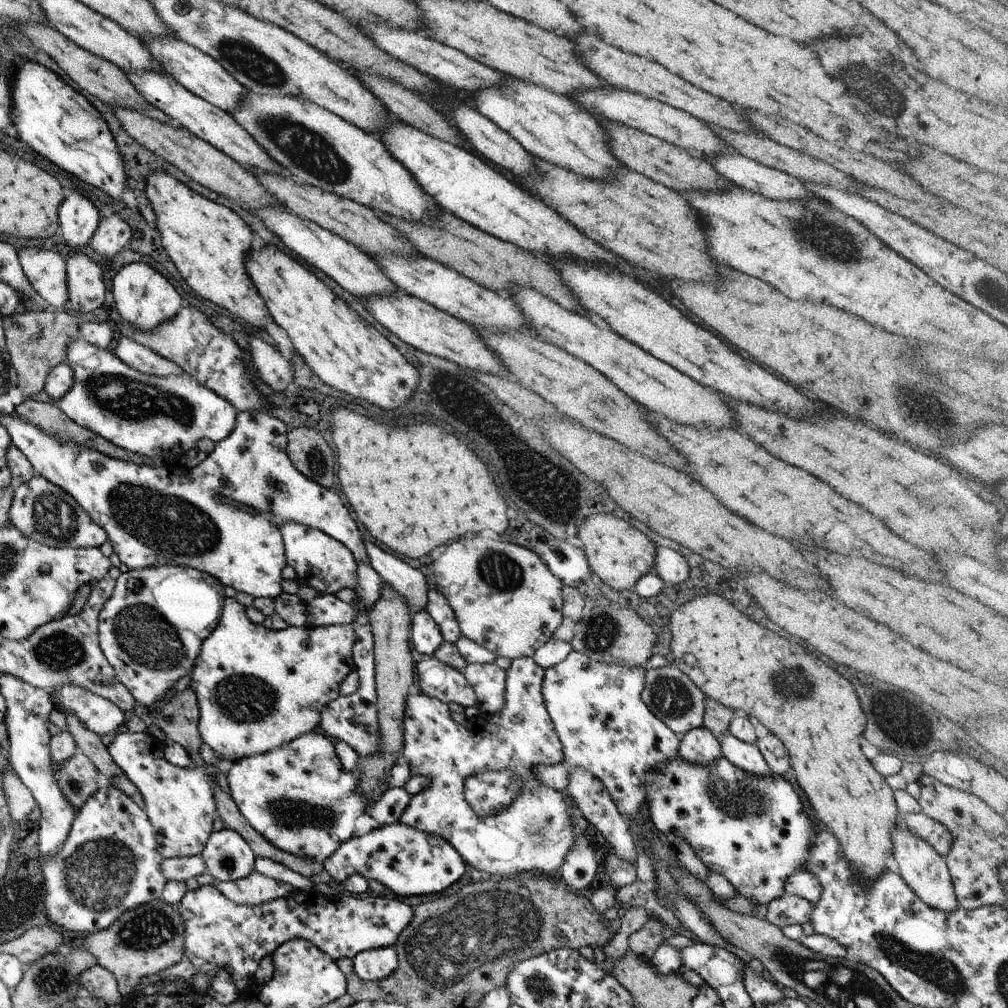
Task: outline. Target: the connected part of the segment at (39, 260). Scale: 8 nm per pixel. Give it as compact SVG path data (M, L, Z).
M35 246L18 248L16 255L31 288L57 311L67 310L65 263L61 255Z

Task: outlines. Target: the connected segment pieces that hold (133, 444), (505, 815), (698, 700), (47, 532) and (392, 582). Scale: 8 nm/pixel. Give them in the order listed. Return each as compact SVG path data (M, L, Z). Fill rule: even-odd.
M81 338L68 345L64 362L71 367L73 376L71 388L57 402L59 410L75 424L133 454L162 458L166 463L175 462L183 458L187 450L195 448L199 439L216 443L234 427L235 407L186 373L170 377L144 375L123 364L111 349L97 348Z
M531 657L513 659L504 678L503 706L495 714L470 712L466 722L461 724L451 720L446 703L435 697L417 692L407 695L404 702L401 760L406 762L411 775L427 777L430 785L409 797L398 821L415 830L440 836L460 854L465 864L483 871L485 876L507 878L519 873L538 873L556 878L563 857L573 842L575 827L571 826L565 792L543 786L530 771L533 765L556 765L563 760L561 743L542 701L543 673L544 670ZM503 769L512 770L520 778L519 794L505 810L479 817L465 802L462 782L467 775L481 770Z
M675 664L659 668L646 667L643 690L640 695L643 704L651 711L651 714L677 737L688 730L702 726L705 696Z
M41 476L31 477L26 483L21 483L12 490L7 518L7 526L48 547L98 548L107 540L104 530L89 518L71 495Z
M362 536L361 538L365 552L367 553L368 562L373 567L373 570L382 578L383 583L388 584L396 593L400 594L410 612L415 613L421 609L424 610L428 586L426 578L423 576L423 571L409 567L409 565L401 561L397 556L393 556L391 552L385 552L376 543L364 540Z

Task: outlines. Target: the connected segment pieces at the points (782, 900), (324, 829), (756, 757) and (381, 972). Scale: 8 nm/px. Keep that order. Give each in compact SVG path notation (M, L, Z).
M784 892L765 905L765 920L782 929L809 920L811 904L804 898Z
M320 730L309 731L307 734L302 734L264 753L232 761L232 766L226 774L230 797L233 799L235 806L237 806L237 810L243 815L244 820L248 822L248 825L251 826L256 833L259 833L268 843L271 843L275 848L283 852L295 855L296 857L311 859L321 864L330 854L333 854L333 852L337 850L337 847L341 845L342 842L352 837L355 818L365 813L367 806L370 804L358 791L358 776L355 776L355 774L343 768L343 765L339 762L335 754L332 743L333 740Z
M729 732L714 737L718 740L722 756L733 766L757 776L769 775L770 770L754 743L743 742Z
M394 946L366 950L352 959L352 972L362 981L378 981L396 969L398 958Z

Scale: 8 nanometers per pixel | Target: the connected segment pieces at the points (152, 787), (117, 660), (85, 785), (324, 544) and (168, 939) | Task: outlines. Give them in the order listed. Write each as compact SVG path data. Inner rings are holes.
M121 729L114 734L106 749L113 762L141 793L144 813L154 830L157 852L164 859L199 855L215 818L212 786L215 785L217 764L181 768L164 759L163 747L163 742L146 732L130 733Z
M158 566L144 569L128 569L127 572L121 573L114 580L114 587L110 597L105 601L103 608L99 611L97 621L98 645L102 650L103 656L107 659L109 665L114 670L115 682L121 683L131 693L135 701L139 702L141 706L148 708L150 711L153 706L161 700L165 700L170 692L173 690L173 684L192 671L195 657L201 648L201 643L208 634L217 626L219 617L221 616L222 604L225 598L223 594L223 585L215 580L207 573L199 572L191 567L172 567L172 566Z
M79 750L55 765L53 770L57 786L72 804L74 812L98 789L95 781L98 770Z
M287 521L278 523L282 536L286 564L295 571L297 584L307 584L319 594L335 594L341 588L350 588L360 597L364 586L357 580L353 555L340 542L324 532L307 525Z
M153 899L122 912L105 930L87 935L81 946L95 958L97 965L113 974L121 996L127 996L143 977L184 959L183 937L183 921L175 907Z

